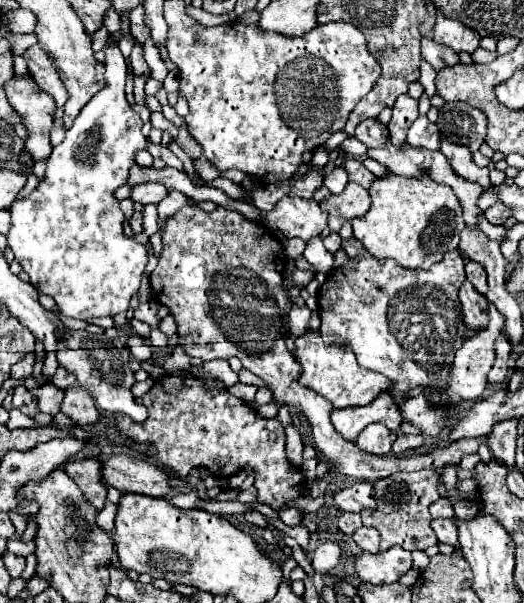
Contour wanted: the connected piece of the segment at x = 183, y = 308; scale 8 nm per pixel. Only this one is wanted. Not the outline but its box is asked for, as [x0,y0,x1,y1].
[149,207,489,481]

